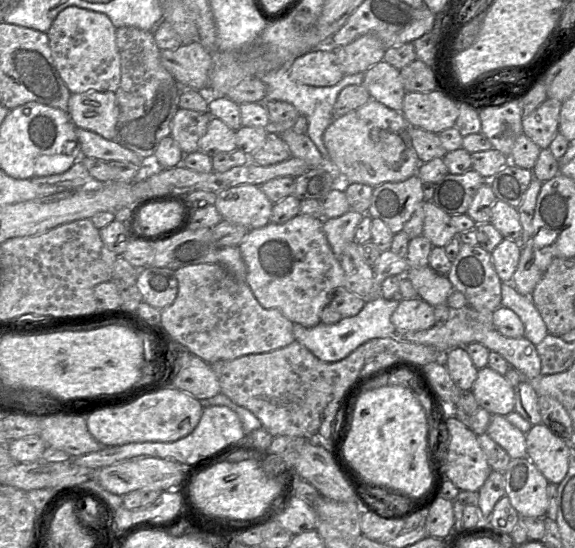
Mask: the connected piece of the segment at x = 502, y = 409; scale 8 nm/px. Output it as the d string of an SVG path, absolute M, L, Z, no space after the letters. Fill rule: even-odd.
M488 366L478 370L471 391L479 407L491 415L506 416L514 411L514 387Z

